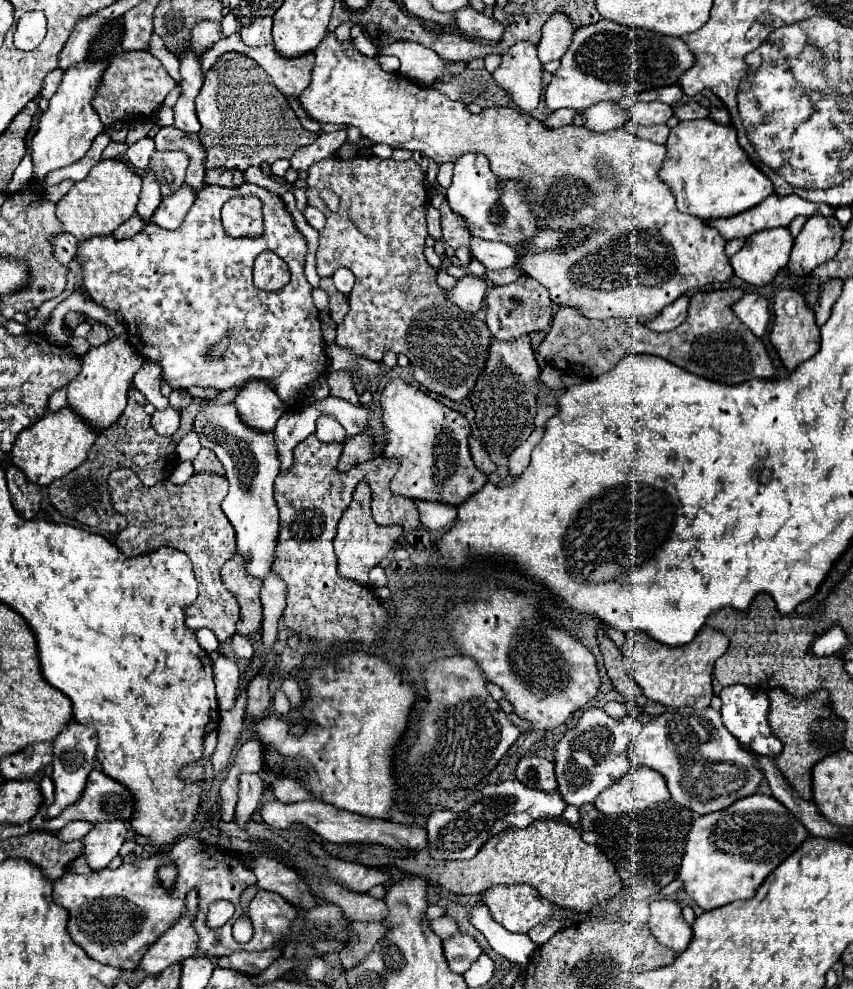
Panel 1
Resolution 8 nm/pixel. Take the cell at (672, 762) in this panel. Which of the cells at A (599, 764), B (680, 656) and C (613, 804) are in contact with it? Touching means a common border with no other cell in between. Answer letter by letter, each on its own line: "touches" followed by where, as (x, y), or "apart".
A: touches (633, 744)
B: touches (690, 706)
C: touches (661, 775)

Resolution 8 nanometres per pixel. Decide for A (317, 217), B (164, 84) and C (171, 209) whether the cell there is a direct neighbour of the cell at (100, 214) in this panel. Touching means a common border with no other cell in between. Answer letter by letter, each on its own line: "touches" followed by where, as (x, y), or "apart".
A: apart
B: apart
C: apart

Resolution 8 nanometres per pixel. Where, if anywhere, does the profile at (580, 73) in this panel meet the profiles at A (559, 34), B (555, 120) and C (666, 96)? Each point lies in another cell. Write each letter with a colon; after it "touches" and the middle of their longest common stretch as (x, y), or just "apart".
A: touches (569, 44)
B: touches (565, 107)
C: touches (655, 88)

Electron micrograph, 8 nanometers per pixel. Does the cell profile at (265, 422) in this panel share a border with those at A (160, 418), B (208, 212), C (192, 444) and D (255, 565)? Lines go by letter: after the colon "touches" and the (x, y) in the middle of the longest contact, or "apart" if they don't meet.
A: apart
B: touches (270, 386)
C: apart
D: touches (245, 423)

